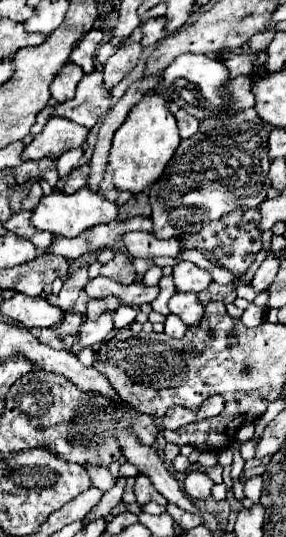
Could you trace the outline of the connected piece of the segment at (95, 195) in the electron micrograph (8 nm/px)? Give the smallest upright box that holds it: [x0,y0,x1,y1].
[32,187,118,237]

